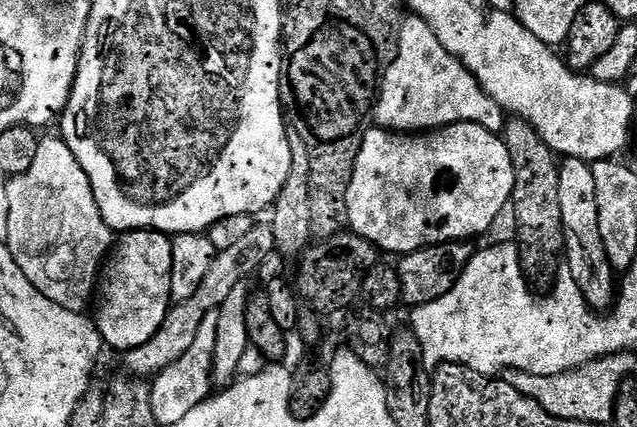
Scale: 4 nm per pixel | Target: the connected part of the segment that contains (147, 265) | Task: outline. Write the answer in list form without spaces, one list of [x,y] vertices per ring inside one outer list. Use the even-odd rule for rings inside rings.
[[[130,230],[116,239],[99,282],[101,307],[95,313],[97,331],[106,347],[114,346],[118,352],[134,350],[139,348],[139,344],[147,344],[147,340],[151,340],[151,336],[159,332],[163,320],[169,315],[172,267],[173,238],[170,235],[161,234],[158,230]]]

